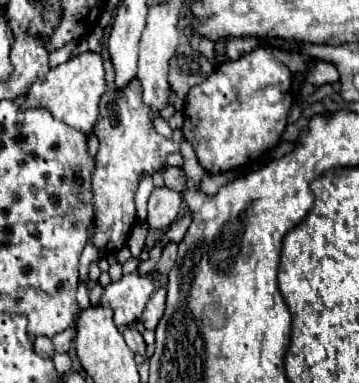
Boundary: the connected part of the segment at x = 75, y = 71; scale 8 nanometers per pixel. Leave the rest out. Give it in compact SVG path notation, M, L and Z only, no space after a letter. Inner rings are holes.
M86 51L76 57L70 57L66 63L50 69L42 79L36 79L36 83L26 93L24 109L42 105L42 107L50 109L50 113L56 119L64 121L66 125L70 125L82 133L90 133L98 119L98 101L104 95L104 89L106 89L104 59L100 53Z

